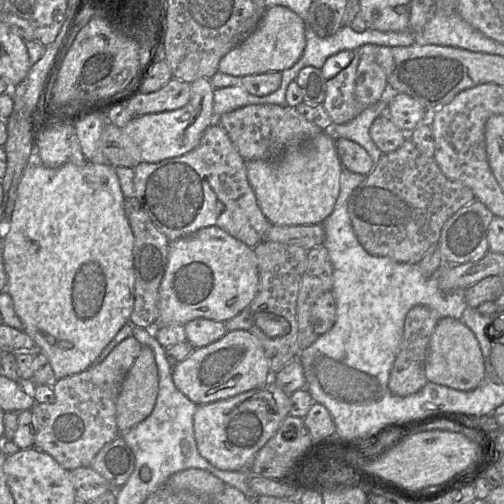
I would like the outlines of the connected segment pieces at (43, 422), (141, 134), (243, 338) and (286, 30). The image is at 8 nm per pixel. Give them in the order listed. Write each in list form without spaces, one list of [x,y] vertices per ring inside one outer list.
[[[133,336],[127,337],[124,339],[119,345],[117,345],[113,351],[101,362],[94,363],[90,368],[87,370],[70,375],[61,379],[58,379],[57,382],[53,386],[53,391],[55,394],[55,401],[53,403],[35,403],[32,407],[32,414],[34,417],[34,430],[35,430],[35,442],[34,446],[49,455],[51,455],[63,468],[66,470],[74,470],[79,467],[89,467],[92,464],[92,461],[96,454],[108,443],[115,440],[118,436],[120,436],[119,430],[117,428],[116,422],[116,404],[119,393],[121,391],[123,382],[125,377],[130,370],[131,366],[133,365],[136,358],[139,356],[141,352],[142,344]]]
[[[199,78],[191,83],[190,100],[184,107],[133,117],[125,127],[120,128],[138,149],[140,162],[157,163],[195,149],[204,131],[217,123],[214,121],[213,95],[214,88],[210,79]]]
[[[245,330],[227,331],[219,340],[195,348],[172,368],[175,386],[196,405],[226,400],[261,388],[269,382],[272,375],[259,339]]]
[[[280,5],[270,6],[266,9],[255,30],[221,58],[218,72],[244,77],[289,69],[299,60],[304,51],[305,29],[305,21],[292,10]]]

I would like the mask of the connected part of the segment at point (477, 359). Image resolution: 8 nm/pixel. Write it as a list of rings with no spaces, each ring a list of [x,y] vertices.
[[[451,317],[440,319],[432,333],[426,353],[427,380],[456,390],[469,391],[481,384],[484,373],[481,348],[472,330],[461,320]]]

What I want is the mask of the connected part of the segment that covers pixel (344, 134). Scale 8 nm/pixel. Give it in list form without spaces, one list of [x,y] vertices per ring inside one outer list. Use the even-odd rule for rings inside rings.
[[[388,84],[382,98],[378,102],[365,108],[357,117],[347,123],[333,124],[331,133],[334,135],[334,138],[345,138],[358,143],[367,151],[376,165],[383,153],[373,142],[369,130],[378,116],[386,114],[389,102],[398,93]]]

